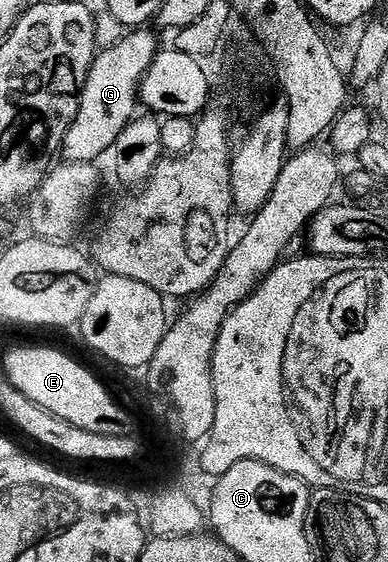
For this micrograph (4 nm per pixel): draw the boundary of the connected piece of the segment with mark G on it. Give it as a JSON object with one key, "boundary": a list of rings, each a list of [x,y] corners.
{"boundary":[[[139,28],[124,33],[115,45],[96,53],[95,62],[89,68],[89,76],[79,93],[79,111],[63,141],[61,154],[68,163],[94,163],[102,154],[104,157],[117,136],[121,136],[131,119],[136,117],[135,102],[137,106],[140,101],[139,85],[161,49],[161,43],[149,31]]]}

